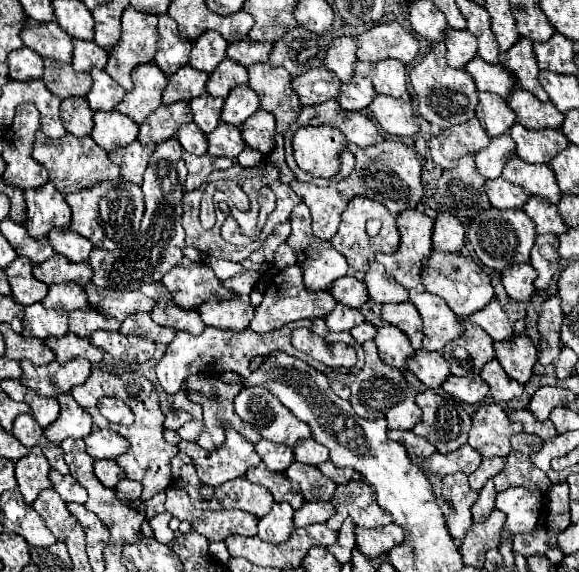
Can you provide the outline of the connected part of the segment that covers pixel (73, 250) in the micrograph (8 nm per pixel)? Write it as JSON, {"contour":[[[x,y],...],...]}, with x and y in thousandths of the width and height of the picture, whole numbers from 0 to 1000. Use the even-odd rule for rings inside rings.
{"contour":[[[109,400],[109,407],[85,407],[85,418],[92,435],[126,460],[150,456],[154,442],[161,439],[157,421],[150,421],[150,414],[136,414],[136,407],[123,400]]]}

